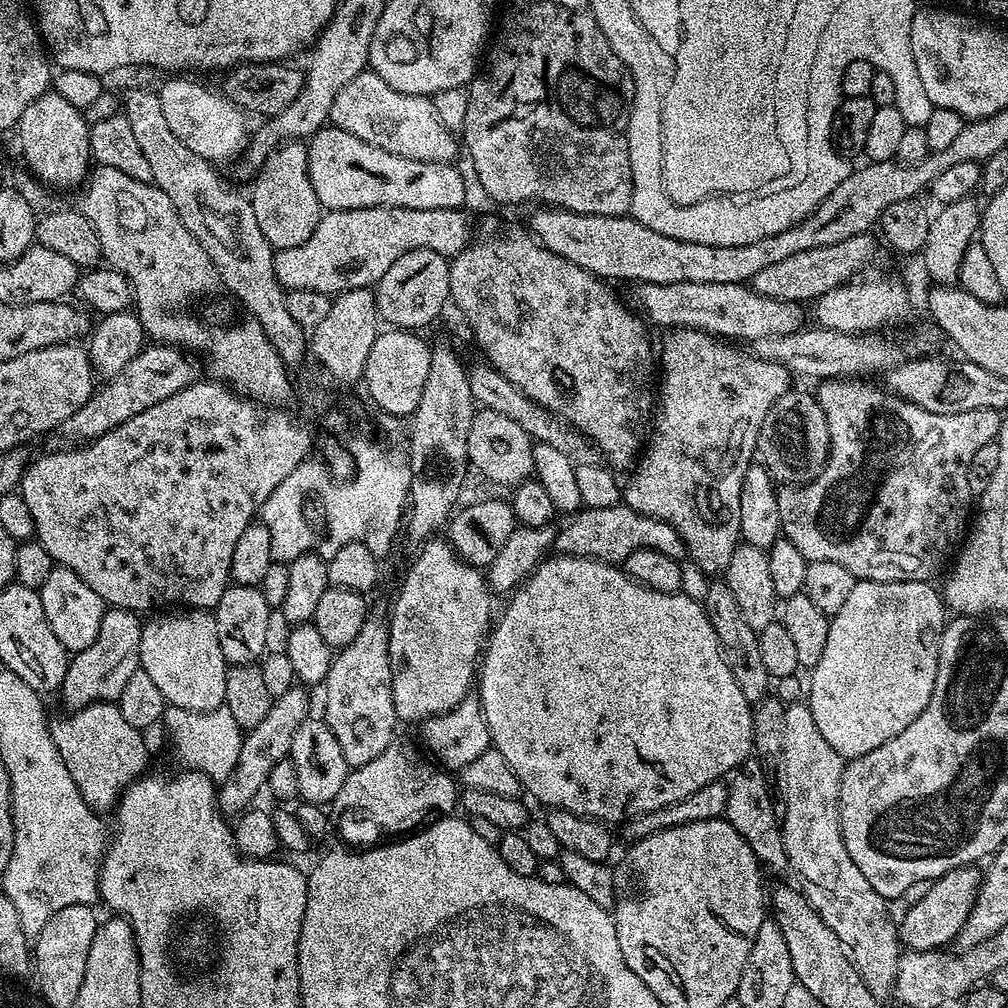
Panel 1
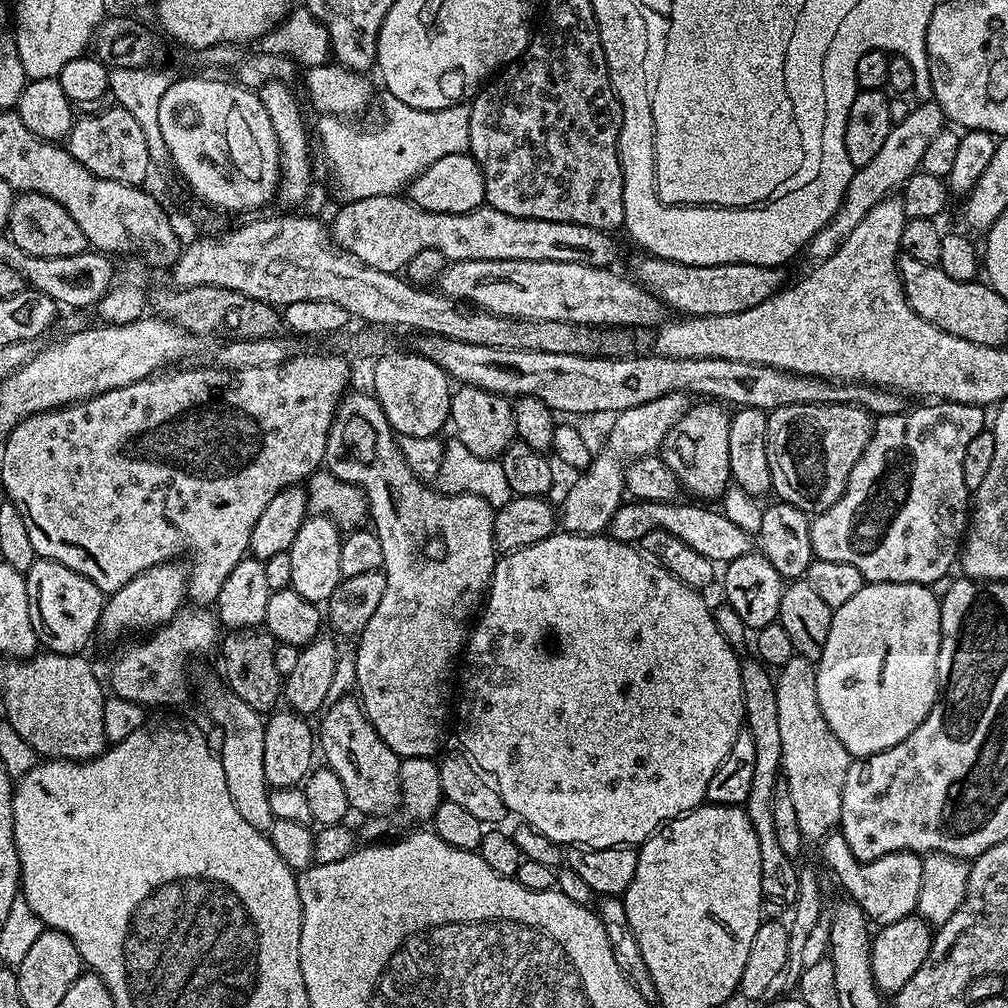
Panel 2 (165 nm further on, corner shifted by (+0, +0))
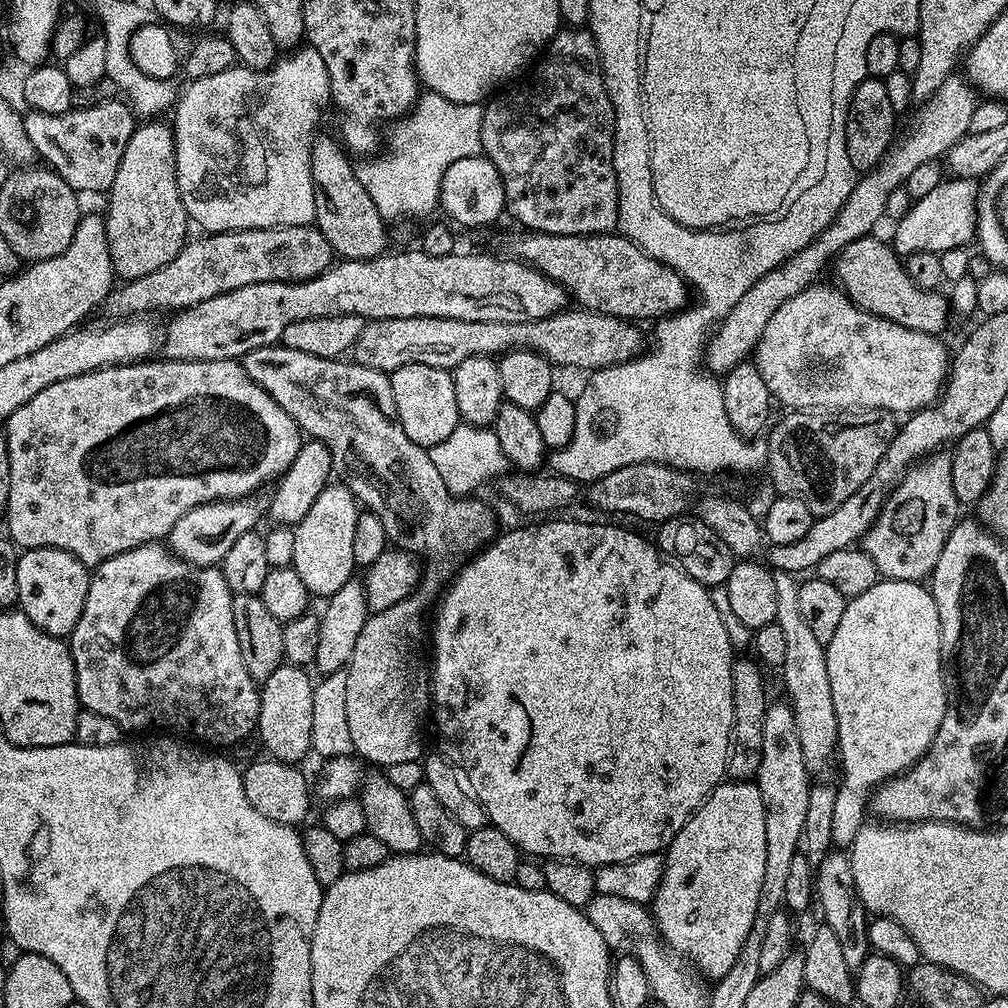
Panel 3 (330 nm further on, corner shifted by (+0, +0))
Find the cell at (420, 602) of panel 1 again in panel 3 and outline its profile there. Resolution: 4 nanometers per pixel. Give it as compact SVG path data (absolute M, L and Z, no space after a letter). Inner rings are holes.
M280 342L273 344L270 348L250 350L250 354L246 354L242 357L242 363L248 377L254 382L258 382L258 386L262 386L272 395L274 402L278 402L278 406L282 406L282 408L294 418L296 424L299 425L303 433L310 434L313 440L323 440L332 455L333 473L339 477L344 487L351 490L352 495L356 497L357 501L359 501L367 511L378 514L378 518L382 518L382 526L386 526L386 534L388 535L389 541L391 541L393 545L399 546L403 551L411 552L423 560L422 579L418 585L418 590L413 592L412 595L407 596L402 602L390 606L390 610L382 610L381 612L374 612L369 615L367 622L362 626L362 634L358 634L358 642L354 642L354 654L348 659L348 672L346 674L346 717L355 755L357 757L365 756L370 763L381 764L381 766L420 760L421 757L425 755L425 752L424 740L420 737L419 724L420 719L424 716L424 711L426 711L427 708L429 711L430 708L430 672L426 664L424 668L423 662L420 661L420 647L423 646L424 640L426 644L424 611L426 611L428 607L430 607L429 609L433 607L434 601L441 595L442 589L453 579L454 569L457 565L465 558L479 553L481 549L497 535L496 516L482 501L476 500L477 498L453 496L450 490L446 490L446 482L442 482L442 474L438 474L438 466L434 466L434 462L428 457L428 449L419 448L417 444L410 442L410 438L406 438L406 430L402 430L400 421L396 419L396 407L394 406L394 394L392 393L392 381L389 373L379 372L373 368L367 368L355 362L349 362L344 358L315 356L309 352L303 352L302 350L285 348L283 343Z

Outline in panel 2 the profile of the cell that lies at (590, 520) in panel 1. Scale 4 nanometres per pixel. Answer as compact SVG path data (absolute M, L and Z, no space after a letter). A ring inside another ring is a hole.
M649 500L625 502L620 505L619 510L609 521L606 529L607 535L611 536L613 540L621 540L623 544L635 545L643 536L650 534L650 530L666 530L670 534L674 534L674 538L682 538L682 542L686 542L686 546L698 550L698 554L702 554L702 558L710 558L713 565L716 566L726 566L734 558L742 558L753 551L753 537L748 532L739 529L738 526L734 526L734 522L730 522L730 518L726 518L723 511L716 509L715 512L712 506L700 506L704 508L698 508L694 505L697 503L694 502L688 502L692 503L688 505L680 503L669 502L663 504L662 502L650 502Z

